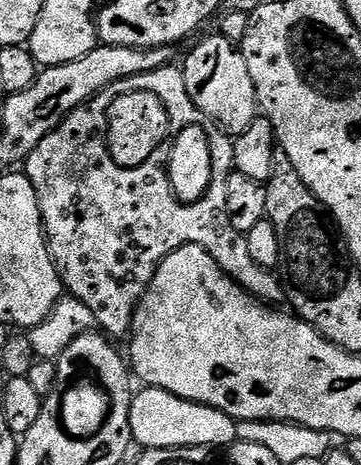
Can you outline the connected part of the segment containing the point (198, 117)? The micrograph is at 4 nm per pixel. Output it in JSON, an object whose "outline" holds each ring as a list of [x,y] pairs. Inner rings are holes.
{"outline":[[[170,64],[162,70],[131,76],[111,84],[78,110],[71,111],[50,134],[43,136],[23,163],[23,173],[31,180],[37,193],[45,240],[49,243],[49,255],[57,266],[62,287],[72,297],[87,304],[96,325],[114,339],[124,339],[132,331],[137,305],[147,292],[158,264],[180,246],[202,246],[221,265],[223,272],[227,272],[227,276],[234,278],[260,302],[281,304],[287,298],[282,279],[277,279],[274,271],[255,264],[245,235],[230,230],[229,221],[225,219],[227,180],[234,169],[233,138],[220,126],[208,127],[213,179],[204,200],[181,202],[172,190],[166,163],[175,146],[175,138],[189,125],[205,126],[207,122],[205,114],[199,112],[191,96],[187,96],[184,73],[175,67]],[[124,106],[125,131],[114,130],[113,125]]]}

